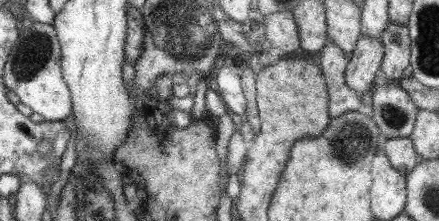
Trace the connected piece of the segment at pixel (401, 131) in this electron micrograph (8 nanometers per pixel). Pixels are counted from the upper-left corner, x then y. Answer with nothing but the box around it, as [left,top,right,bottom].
[372,83,419,139]

